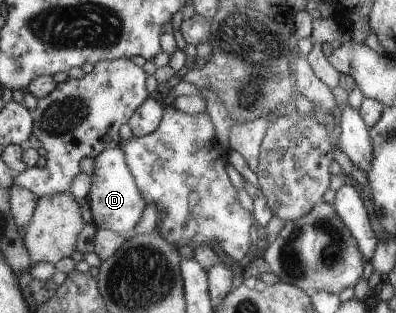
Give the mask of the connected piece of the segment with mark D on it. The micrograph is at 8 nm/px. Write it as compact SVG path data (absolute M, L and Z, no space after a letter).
M120 147L109 148L94 158L92 187L86 197L97 227L118 234L132 234L133 227L141 227L141 219L145 219L146 203L125 160L126 157Z

